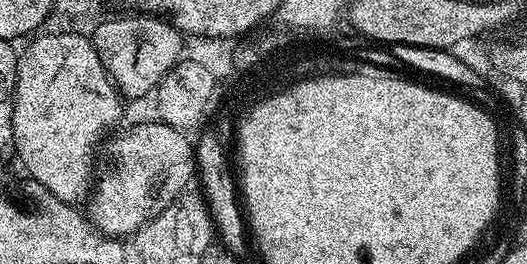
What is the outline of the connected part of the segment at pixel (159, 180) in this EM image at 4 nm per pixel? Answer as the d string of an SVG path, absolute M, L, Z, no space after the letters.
M153 120L136 124L128 133L117 133L114 168L102 180L102 188L91 195L89 221L108 237L126 238L160 215L180 197L197 171L195 145L183 131Z

